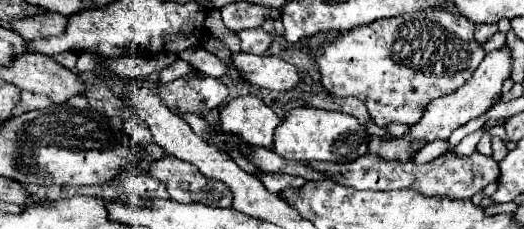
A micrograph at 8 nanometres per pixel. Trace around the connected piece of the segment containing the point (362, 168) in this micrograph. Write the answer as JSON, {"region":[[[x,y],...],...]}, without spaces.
{"region":[[[455,153],[441,155],[427,165],[397,163],[397,161],[381,161],[375,155],[363,155],[347,165],[319,165],[319,161],[307,163],[313,169],[319,169],[327,179],[353,187],[353,189],[373,189],[373,191],[389,191],[389,189],[411,189],[415,193],[423,193],[425,197],[451,197],[451,199],[471,199],[475,193],[481,193],[489,183],[499,183],[499,163],[493,157],[473,153],[469,157],[457,157]]]}

